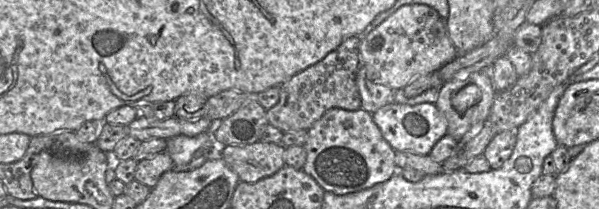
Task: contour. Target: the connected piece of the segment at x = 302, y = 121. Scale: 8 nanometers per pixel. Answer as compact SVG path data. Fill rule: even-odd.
M359 36L347 37L322 60L280 85L278 103L267 110L268 123L283 133L309 130L329 109L361 109L361 98L356 84L360 42Z

